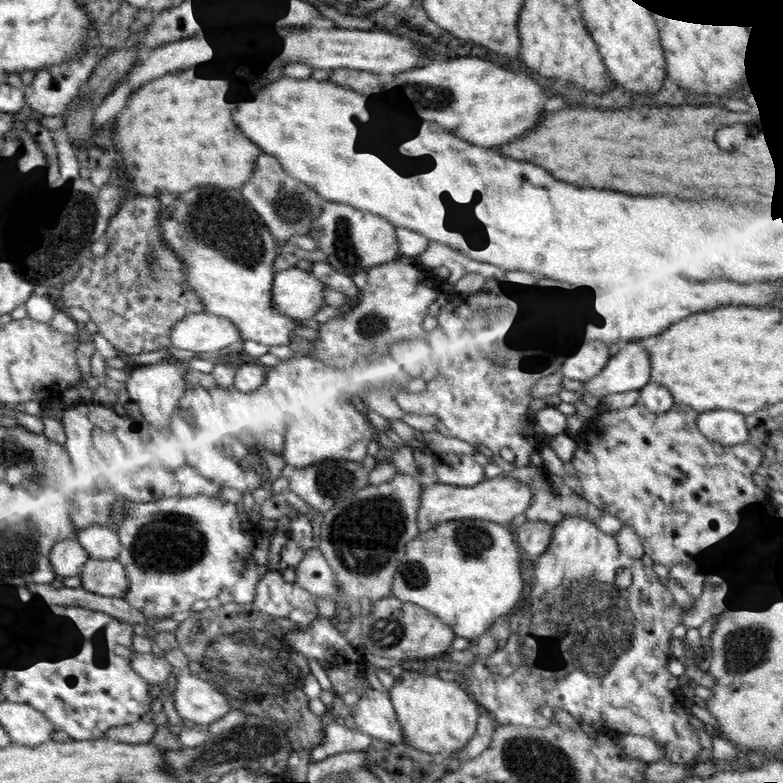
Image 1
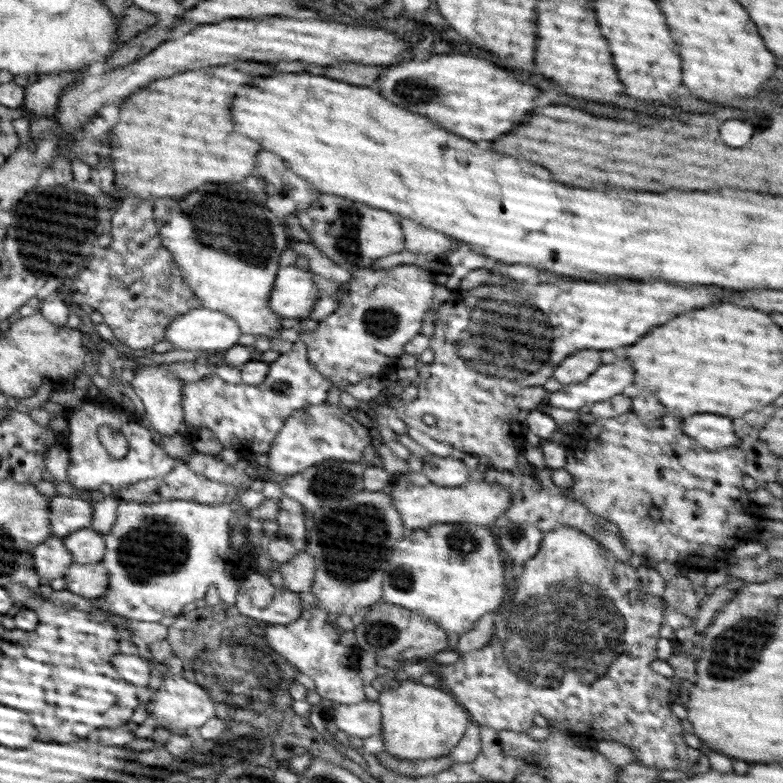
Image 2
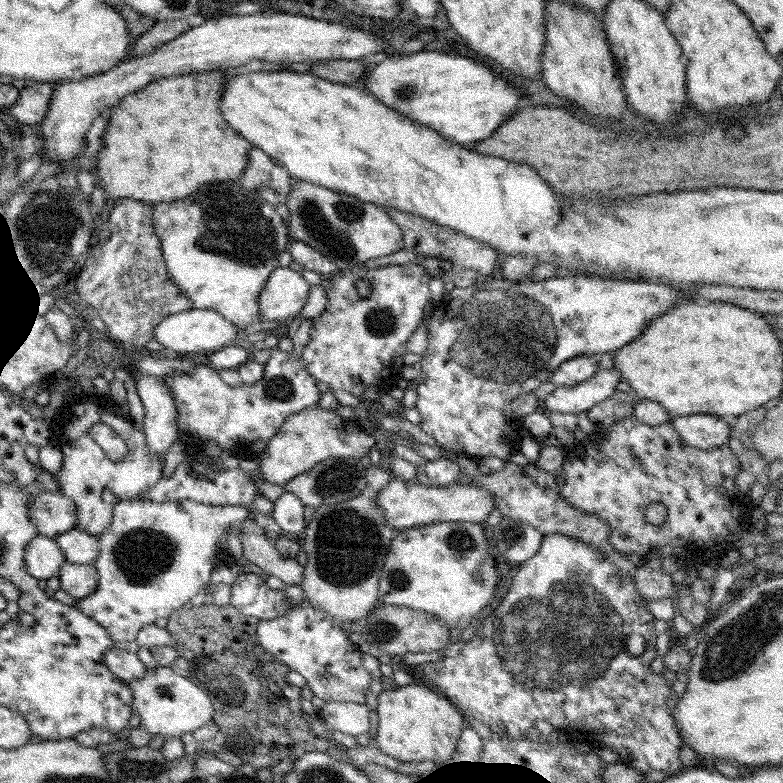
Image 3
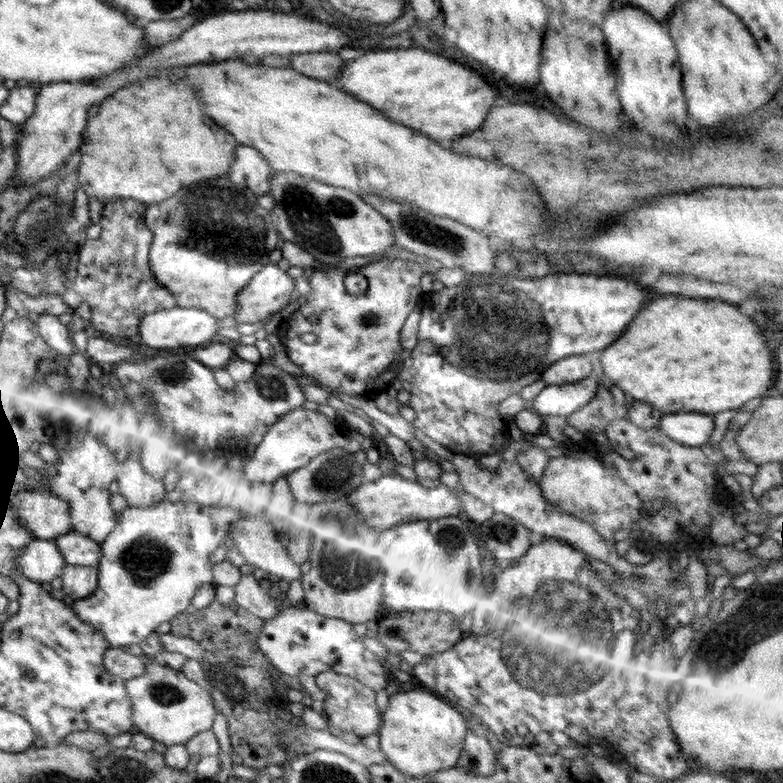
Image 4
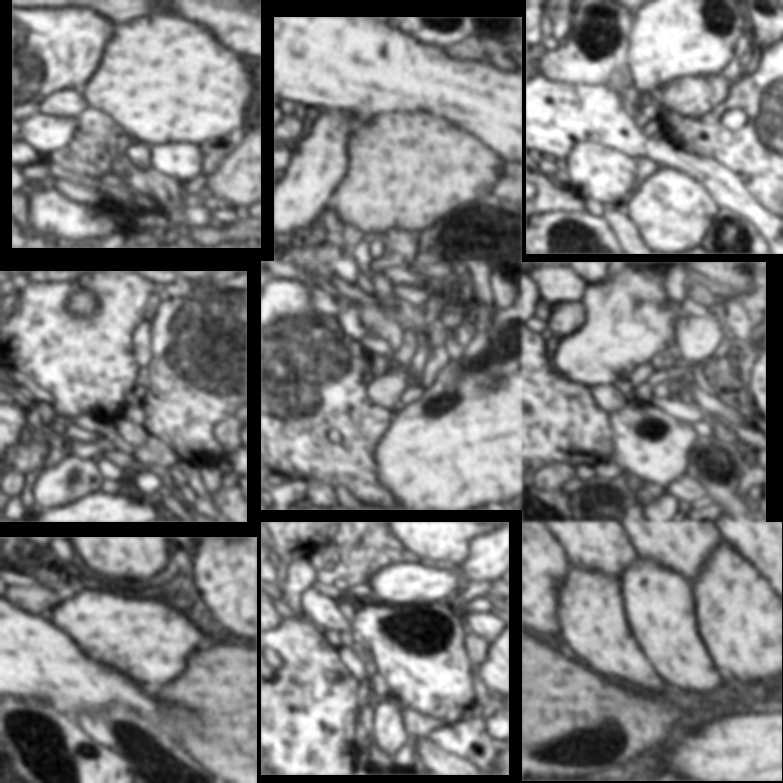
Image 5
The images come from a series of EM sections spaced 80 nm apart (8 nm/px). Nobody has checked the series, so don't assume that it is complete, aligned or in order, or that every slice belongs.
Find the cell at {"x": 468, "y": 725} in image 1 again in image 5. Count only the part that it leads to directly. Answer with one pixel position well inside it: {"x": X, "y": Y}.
{"x": 674, "y": 213}

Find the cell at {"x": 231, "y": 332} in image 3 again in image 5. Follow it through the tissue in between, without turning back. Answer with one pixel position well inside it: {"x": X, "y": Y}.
{"x": 403, "y": 582}

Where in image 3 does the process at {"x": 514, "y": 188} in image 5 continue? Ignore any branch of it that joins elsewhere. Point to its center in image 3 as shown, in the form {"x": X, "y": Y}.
{"x": 265, "y": 176}

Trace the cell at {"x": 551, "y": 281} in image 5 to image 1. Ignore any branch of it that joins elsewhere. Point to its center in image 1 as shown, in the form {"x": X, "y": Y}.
{"x": 102, "y": 542}

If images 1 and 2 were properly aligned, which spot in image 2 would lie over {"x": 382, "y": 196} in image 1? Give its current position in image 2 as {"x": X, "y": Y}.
{"x": 391, "y": 193}

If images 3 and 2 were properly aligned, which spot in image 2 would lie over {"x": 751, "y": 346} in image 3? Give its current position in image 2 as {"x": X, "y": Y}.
{"x": 751, "y": 346}

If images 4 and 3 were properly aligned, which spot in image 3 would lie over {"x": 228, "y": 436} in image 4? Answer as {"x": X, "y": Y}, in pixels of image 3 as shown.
{"x": 235, "y": 438}

